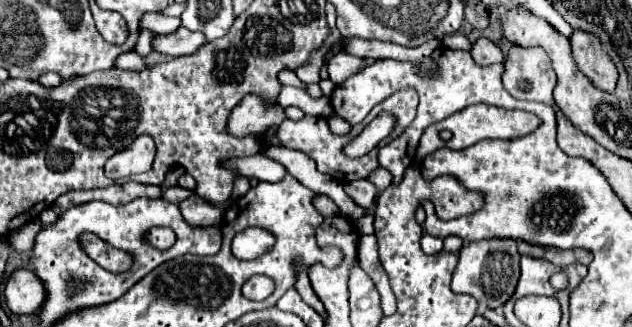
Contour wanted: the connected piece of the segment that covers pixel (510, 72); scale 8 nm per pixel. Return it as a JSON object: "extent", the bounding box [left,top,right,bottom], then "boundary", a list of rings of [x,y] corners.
{"extent":[504,46,556,110],"boundary":[[[512,46],[506,58],[504,88],[516,100],[540,100],[556,110],[552,90],[556,86],[556,72],[552,60],[542,48]]]}

